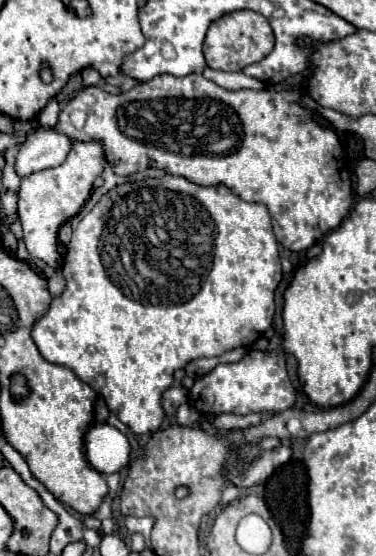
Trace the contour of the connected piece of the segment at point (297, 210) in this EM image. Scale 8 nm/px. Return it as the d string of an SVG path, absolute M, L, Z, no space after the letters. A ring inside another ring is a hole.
M159 74L155 76L153 80L149 82L141 82L137 84L133 90L129 92L123 92L123 94L109 94L105 90L101 90L99 86L87 86L83 88L65 108L63 112L59 114L59 122L57 122L57 130L59 132L65 132L69 138L73 140L81 140L81 142L91 142L91 140L97 140L101 142L103 146L103 152L105 152L105 160L109 162L109 166L113 168L115 174L119 176L131 176L135 172L143 172L147 168L161 168L169 174L175 174L175 176L185 176L187 180L193 180L197 184L225 184L233 194L237 194L239 198L243 198L245 202L259 202L259 204L265 204L267 210L269 210L269 216L271 216L271 222L273 222L273 234L277 238L277 242L287 248L287 250L293 250L293 252L299 252L299 250L305 250L305 248L311 248L315 242L319 242L329 230L337 228L341 224L341 220L349 214L349 208L351 208L351 167L345 160L343 154L343 148L339 144L339 138L335 134L335 130L331 128L321 128L313 118L311 118L311 112L305 110L303 106L297 104L297 98L299 98L299 92L273 92L273 90L225 90L217 84L213 84L211 80L205 80L201 74L189 74L189 76L173 76L173 74ZM73 112L83 112L85 114L85 122L81 128L77 128L73 122L71 122L71 114ZM229 114L235 114L239 116L239 126L241 126L241 142L239 142L239 150L233 150L233 152L227 152L227 154L211 154L207 152L205 148L201 148L201 138L205 134L209 134L211 130L221 130L221 132L227 132L227 126L223 124L223 120L229 116ZM193 146L195 150L191 152L191 156L187 156L185 148Z

